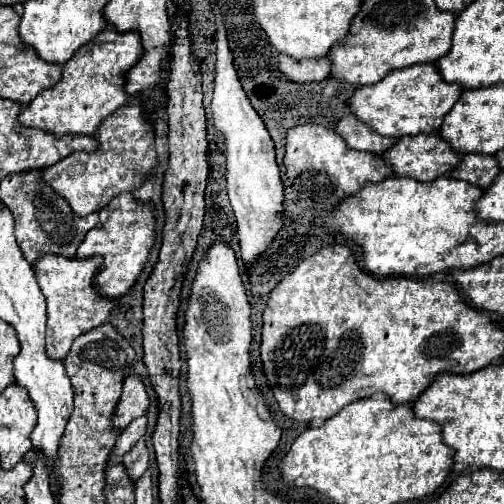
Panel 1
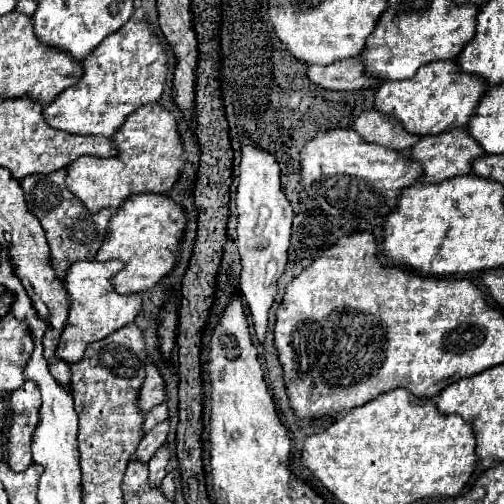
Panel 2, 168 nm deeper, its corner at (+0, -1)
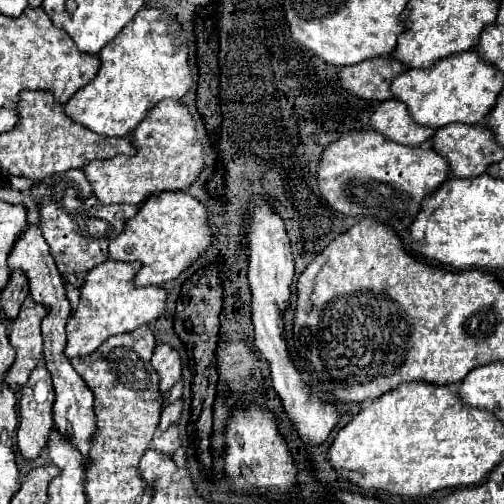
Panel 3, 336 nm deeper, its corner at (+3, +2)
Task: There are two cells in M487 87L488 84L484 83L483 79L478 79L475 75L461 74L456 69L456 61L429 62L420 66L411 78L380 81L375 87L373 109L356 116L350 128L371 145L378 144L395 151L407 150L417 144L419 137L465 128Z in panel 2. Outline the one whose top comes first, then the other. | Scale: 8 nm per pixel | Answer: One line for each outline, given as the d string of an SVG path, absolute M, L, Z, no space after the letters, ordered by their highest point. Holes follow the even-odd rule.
M456 61L429 62L429 64L420 66L417 73L411 78L380 81L375 87L373 109L394 118L411 134L420 137L441 134L441 132L466 127L469 117L474 114L474 110L487 87L488 84L484 83L483 79L478 79L475 75L461 74L456 69Z
M369 109L356 116L350 128L365 142L395 151L415 146L420 137L407 132L400 122L375 109Z

